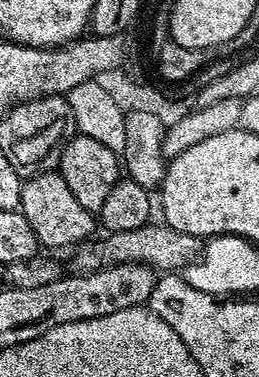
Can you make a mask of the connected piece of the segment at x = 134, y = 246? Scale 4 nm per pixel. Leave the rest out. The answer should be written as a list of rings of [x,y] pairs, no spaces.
[[[146,224],[131,232],[110,233],[109,239],[98,250],[85,250],[77,262],[82,271],[100,270],[102,267],[118,266],[124,262],[138,262],[155,272],[181,272],[202,255],[203,242],[196,234],[179,232],[164,224]]]

